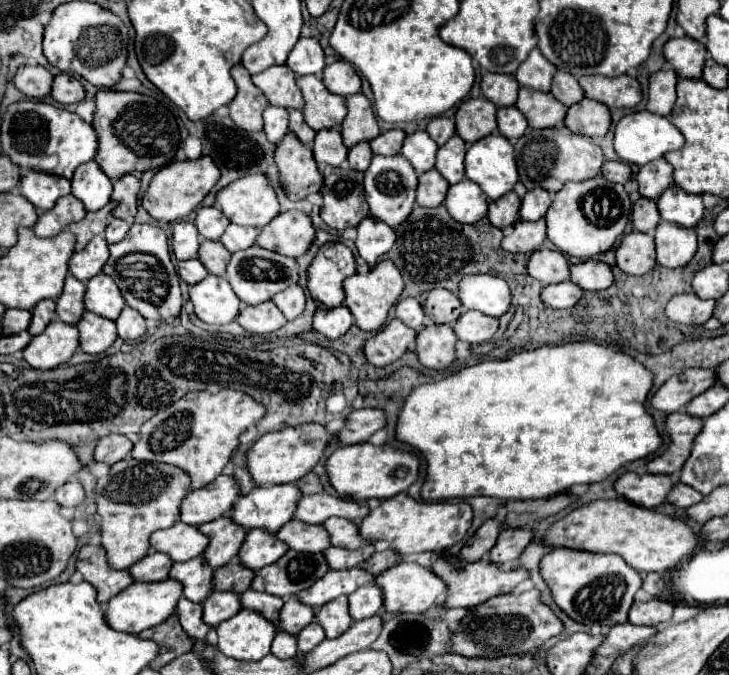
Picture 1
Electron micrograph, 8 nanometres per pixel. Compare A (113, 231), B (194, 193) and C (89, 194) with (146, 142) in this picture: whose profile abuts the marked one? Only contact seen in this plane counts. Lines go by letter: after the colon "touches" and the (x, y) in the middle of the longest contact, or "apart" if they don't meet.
A: apart
B: touches (166, 164)
C: touches (103, 170)

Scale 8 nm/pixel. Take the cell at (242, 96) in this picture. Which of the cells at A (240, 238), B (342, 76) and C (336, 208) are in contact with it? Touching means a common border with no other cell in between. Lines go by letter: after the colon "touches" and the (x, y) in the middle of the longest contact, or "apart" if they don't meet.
A: apart
B: apart
C: apart

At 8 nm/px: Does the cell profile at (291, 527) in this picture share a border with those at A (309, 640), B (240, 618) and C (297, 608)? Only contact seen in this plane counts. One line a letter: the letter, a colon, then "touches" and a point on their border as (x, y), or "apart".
A: apart
B: apart
C: apart

